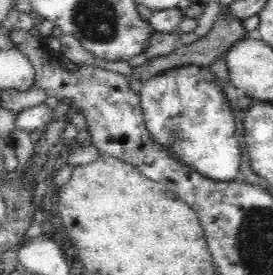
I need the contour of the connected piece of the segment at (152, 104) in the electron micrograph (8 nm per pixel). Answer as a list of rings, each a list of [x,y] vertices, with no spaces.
[[[190,65],[166,70],[164,73],[154,76],[154,78],[144,82],[138,95],[147,135],[156,146],[159,146],[167,155],[173,156],[183,167],[189,168],[190,170],[193,170],[193,172],[197,172],[199,176],[202,176],[207,180],[214,180],[216,182],[235,181],[234,178],[238,176],[238,170],[240,170],[240,154],[242,154],[240,151],[240,142],[238,141],[238,137],[235,135],[236,124],[234,116],[232,116],[232,110],[230,110],[230,104],[226,102],[226,98],[224,98],[222,90],[218,88],[218,85],[214,84],[214,74],[212,74],[208,66],[202,67]]]

